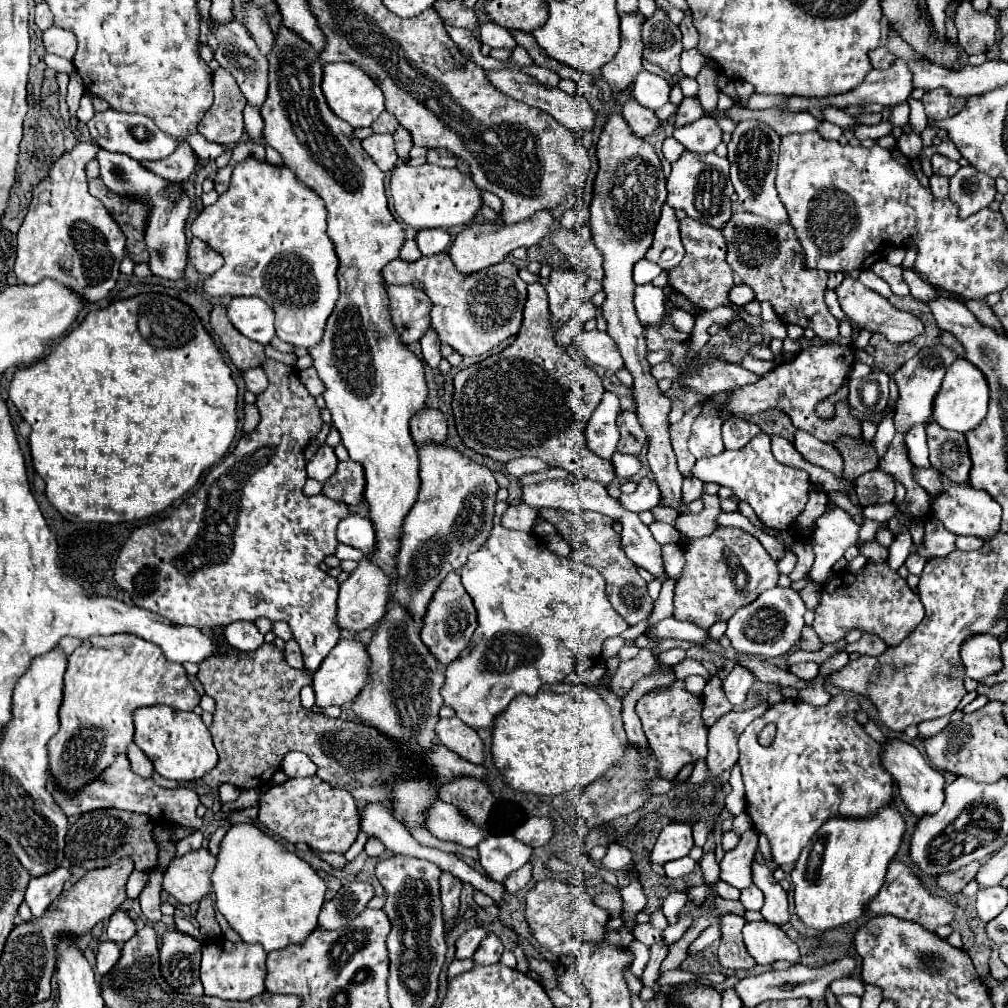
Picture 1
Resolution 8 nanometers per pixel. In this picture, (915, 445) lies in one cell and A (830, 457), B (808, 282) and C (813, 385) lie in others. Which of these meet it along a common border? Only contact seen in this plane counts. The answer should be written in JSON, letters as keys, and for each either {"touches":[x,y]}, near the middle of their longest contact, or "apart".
{"A":"apart","B":"apart","C":"apart"}

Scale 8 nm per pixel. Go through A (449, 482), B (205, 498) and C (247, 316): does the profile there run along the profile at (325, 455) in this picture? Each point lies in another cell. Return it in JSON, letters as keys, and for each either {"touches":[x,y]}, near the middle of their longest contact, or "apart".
{"A":"apart","B":{"touches":[306,468]},"C":"apart"}

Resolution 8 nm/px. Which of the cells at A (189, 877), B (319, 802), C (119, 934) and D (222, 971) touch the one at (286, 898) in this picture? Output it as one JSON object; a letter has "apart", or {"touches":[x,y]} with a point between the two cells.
{"A":{"touches":[211,874]},"B":{"touches":[275,836]},"C":"apart","D":{"touches":[256,943]}}

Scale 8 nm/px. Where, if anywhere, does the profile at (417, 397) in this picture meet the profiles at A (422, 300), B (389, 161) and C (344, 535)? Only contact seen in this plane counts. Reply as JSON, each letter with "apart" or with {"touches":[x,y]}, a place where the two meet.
{"A":{"touches":[390,320]},"B":{"touches":[372,159]},"C":{"touches":[374,533]}}

